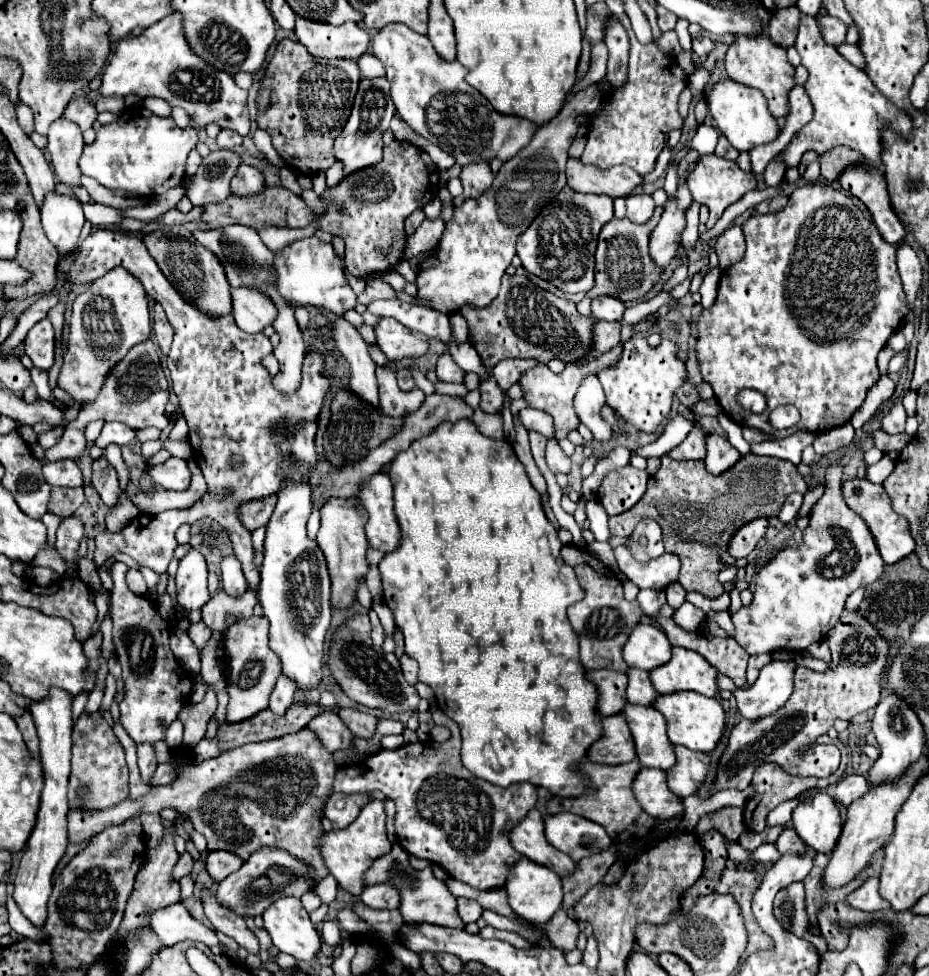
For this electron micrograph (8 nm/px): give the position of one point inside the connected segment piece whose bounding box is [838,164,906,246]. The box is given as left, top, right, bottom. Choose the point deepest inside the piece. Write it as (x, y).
(866, 183)

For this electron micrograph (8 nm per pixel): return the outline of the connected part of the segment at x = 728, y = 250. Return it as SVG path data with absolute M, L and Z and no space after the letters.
M730 226L718 240L716 240L716 254L720 260L720 268L726 270L730 264L736 264L744 256L744 234L742 226Z

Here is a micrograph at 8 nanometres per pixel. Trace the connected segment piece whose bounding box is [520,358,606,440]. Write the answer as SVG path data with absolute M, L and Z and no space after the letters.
M594 358L586 364L568 364L562 374L554 374L548 370L546 364L538 364L520 378L520 386L522 386L524 400L528 402L528 406L542 410L542 412L548 412L554 418L554 438L556 440L566 438L568 432L578 430L578 426L580 426L580 420L574 412L574 392L578 392L578 384L582 382L582 376L598 374L604 366L606 364L602 364L600 358Z

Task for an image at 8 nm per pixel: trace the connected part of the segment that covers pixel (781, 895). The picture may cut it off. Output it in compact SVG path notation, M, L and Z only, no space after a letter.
M794 882L776 894L774 916L788 932L794 932L794 936L802 936L804 940L810 940L818 952L824 954L828 950L826 940L810 932L810 920L806 916L802 882Z

